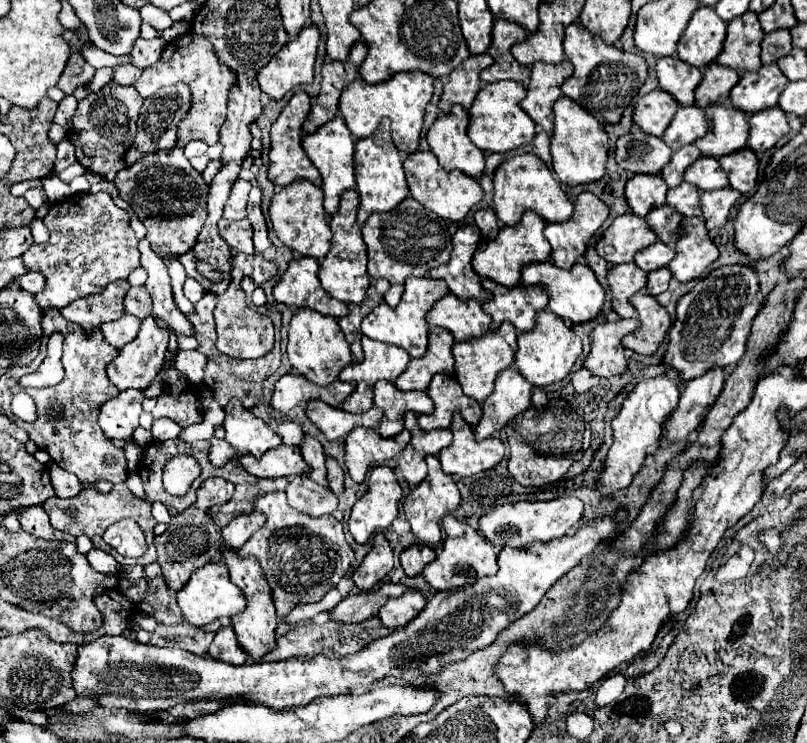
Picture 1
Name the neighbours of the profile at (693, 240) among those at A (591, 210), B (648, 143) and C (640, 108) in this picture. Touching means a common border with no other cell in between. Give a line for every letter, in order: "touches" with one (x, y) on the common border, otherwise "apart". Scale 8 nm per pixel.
A: apart
B: apart
C: apart

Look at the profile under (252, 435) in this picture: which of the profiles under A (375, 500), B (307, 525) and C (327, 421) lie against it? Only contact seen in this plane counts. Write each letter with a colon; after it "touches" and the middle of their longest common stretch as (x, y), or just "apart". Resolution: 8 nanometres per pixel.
A: apart
B: apart
C: apart

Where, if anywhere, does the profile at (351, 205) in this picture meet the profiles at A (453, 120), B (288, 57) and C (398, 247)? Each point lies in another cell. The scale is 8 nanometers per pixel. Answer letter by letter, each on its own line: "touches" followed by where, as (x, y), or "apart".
A: apart
B: apart
C: touches (366, 252)

